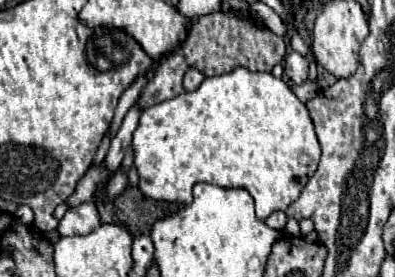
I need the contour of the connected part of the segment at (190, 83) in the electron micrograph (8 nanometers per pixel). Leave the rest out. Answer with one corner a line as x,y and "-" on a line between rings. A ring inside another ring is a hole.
190,68
190,70
186,72
186,76
184,76
184,90
186,90
186,92
196,90
196,88
202,84
202,80
204,80
204,74
198,72
198,70
194,70
194,68

